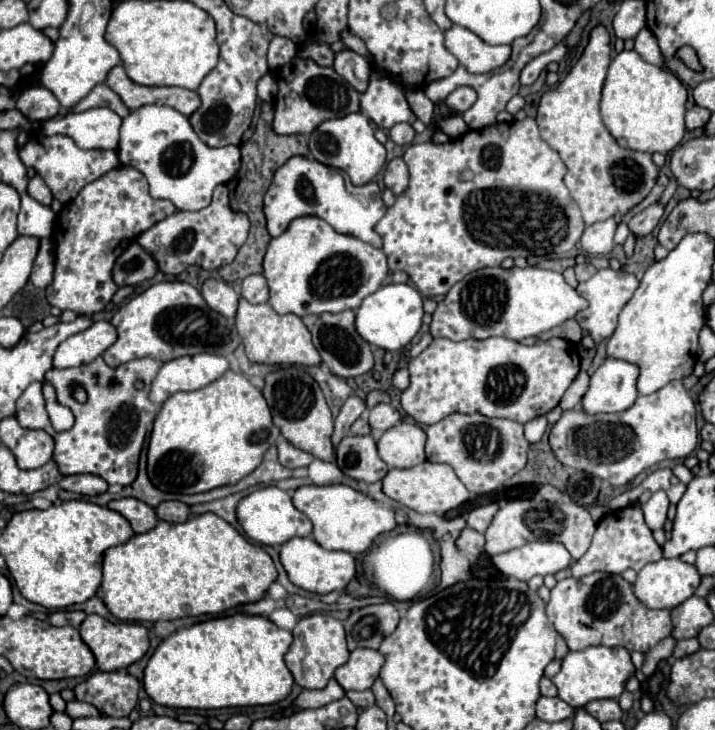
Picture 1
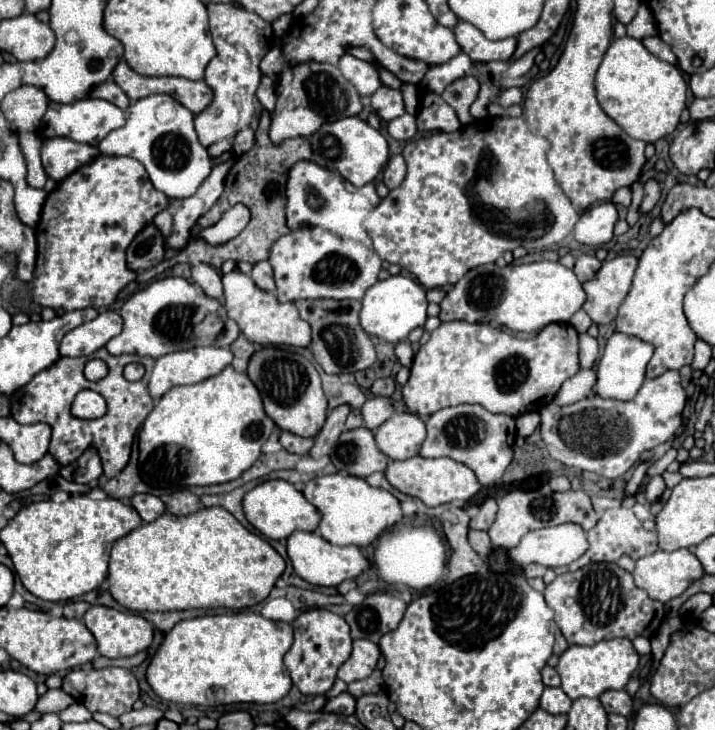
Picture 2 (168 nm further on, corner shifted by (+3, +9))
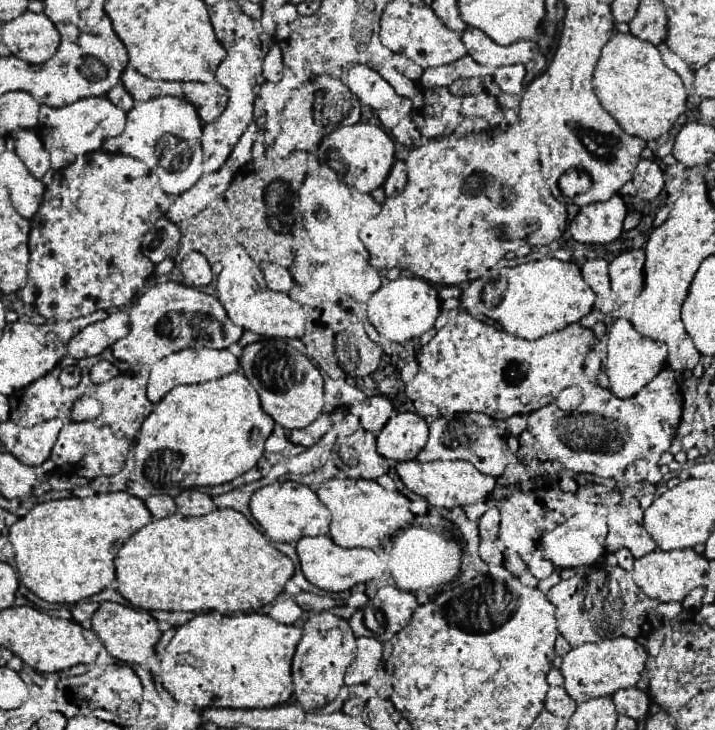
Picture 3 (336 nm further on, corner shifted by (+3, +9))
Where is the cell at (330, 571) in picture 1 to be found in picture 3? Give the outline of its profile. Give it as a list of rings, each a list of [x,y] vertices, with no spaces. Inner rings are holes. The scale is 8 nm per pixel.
[[[313,535],[305,539],[297,539],[295,543],[303,575],[309,579],[311,585],[323,589],[323,591],[347,591],[355,587],[357,583],[367,583],[371,579],[377,579],[383,575],[385,565],[371,549],[345,549],[333,543],[329,535]]]

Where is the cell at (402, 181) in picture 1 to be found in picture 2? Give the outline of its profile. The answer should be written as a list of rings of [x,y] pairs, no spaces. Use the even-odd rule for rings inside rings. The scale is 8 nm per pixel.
[[[393,155],[387,165],[385,165],[385,171],[383,171],[383,183],[389,187],[389,189],[395,189],[401,185],[405,177],[405,159],[401,155]]]

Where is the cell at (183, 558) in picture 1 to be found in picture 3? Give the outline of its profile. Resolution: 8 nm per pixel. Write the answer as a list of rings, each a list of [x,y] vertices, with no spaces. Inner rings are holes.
[[[213,509],[209,515],[199,517],[173,513],[163,519],[151,519],[141,531],[135,531],[115,555],[113,587],[125,601],[145,611],[217,611],[227,615],[255,611],[275,601],[291,571],[293,561],[277,551],[245,515],[233,509]]]

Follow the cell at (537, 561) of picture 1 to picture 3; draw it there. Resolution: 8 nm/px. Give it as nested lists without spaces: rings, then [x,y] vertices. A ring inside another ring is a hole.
[[[595,505],[593,509],[581,509],[565,523],[559,523],[553,531],[545,533],[539,541],[539,547],[545,547],[545,559],[555,567],[581,567],[595,563],[605,555],[605,535],[607,535],[607,515],[605,507]]]

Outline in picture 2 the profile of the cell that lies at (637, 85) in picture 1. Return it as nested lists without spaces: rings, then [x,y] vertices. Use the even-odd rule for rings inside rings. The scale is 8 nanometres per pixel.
[[[621,37],[621,39],[611,41],[611,45],[603,57],[603,63],[597,69],[595,89],[597,89],[597,101],[599,101],[601,109],[629,137],[641,139],[645,143],[655,143],[657,139],[671,135],[675,131],[675,127],[679,125],[681,111],[685,109],[685,103],[687,103],[687,81],[685,81],[681,69],[677,65],[669,65],[669,63],[657,59],[641,45],[641,41],[637,41],[633,37]]]

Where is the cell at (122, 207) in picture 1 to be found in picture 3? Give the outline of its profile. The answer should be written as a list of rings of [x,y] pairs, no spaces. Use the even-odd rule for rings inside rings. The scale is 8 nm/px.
[[[95,151],[89,157],[77,155],[73,163],[57,173],[47,187],[37,215],[31,219],[27,285],[21,291],[23,303],[35,313],[55,321],[71,321],[95,309],[110,311],[131,303],[137,293],[144,292],[154,271],[154,264],[139,251],[139,239],[165,215],[169,205],[171,197],[159,187],[157,175],[139,159],[107,151]]]

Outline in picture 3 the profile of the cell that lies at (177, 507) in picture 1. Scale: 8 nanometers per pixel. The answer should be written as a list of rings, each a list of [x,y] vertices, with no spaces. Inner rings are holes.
[[[183,489],[177,499],[177,509],[183,515],[205,515],[213,509],[213,501],[207,493],[199,491],[199,489]]]

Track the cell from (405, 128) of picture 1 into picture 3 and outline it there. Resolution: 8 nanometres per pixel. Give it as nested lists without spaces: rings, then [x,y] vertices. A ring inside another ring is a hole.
[[[401,117],[397,121],[397,127],[391,129],[391,135],[396,143],[404,146],[412,146],[417,139],[421,138],[419,130],[409,117]]]

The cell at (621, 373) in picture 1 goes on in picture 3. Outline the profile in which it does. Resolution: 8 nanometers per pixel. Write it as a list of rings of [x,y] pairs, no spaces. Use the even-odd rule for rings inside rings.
[[[615,321],[607,333],[609,343],[607,343],[607,361],[605,361],[605,371],[611,383],[611,391],[625,399],[637,395],[641,387],[645,387],[665,365],[667,359],[667,347],[659,341],[647,339],[639,335],[629,321]]]

